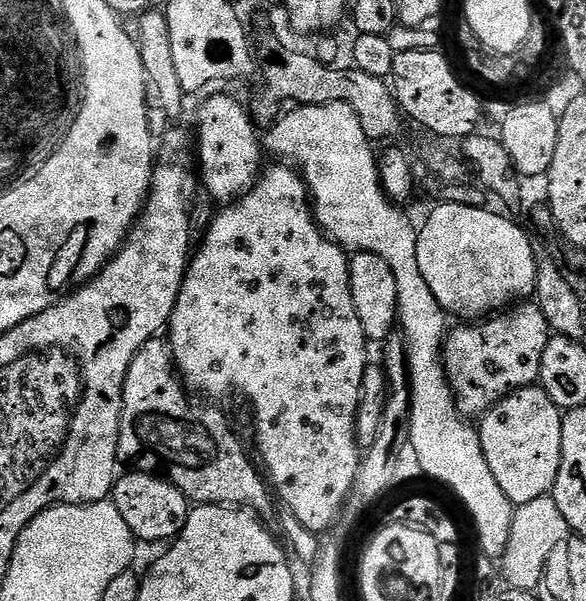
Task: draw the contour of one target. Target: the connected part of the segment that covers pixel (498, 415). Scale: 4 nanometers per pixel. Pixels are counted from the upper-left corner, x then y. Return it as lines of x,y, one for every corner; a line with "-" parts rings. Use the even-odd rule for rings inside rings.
528,387
510,393
508,397
497,402
478,422
481,447
485,451
485,459
489,463
489,471
493,471
493,479
497,479
501,491
518,507
525,503
533,503
533,499
548,496
557,483
557,471
561,467
561,423
563,413
549,399
542,387

